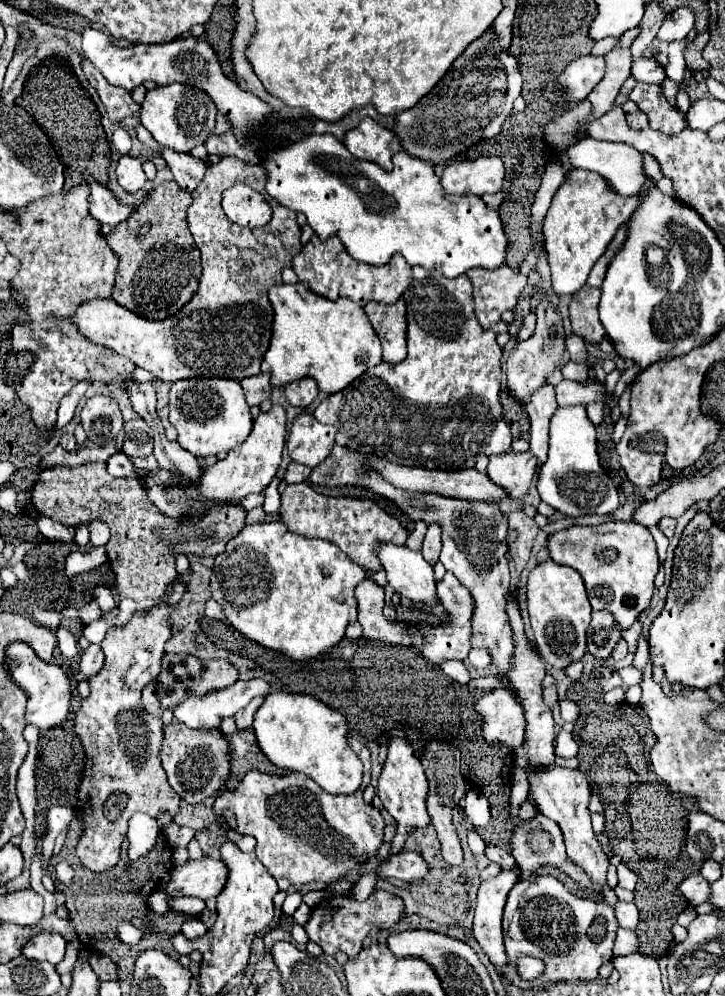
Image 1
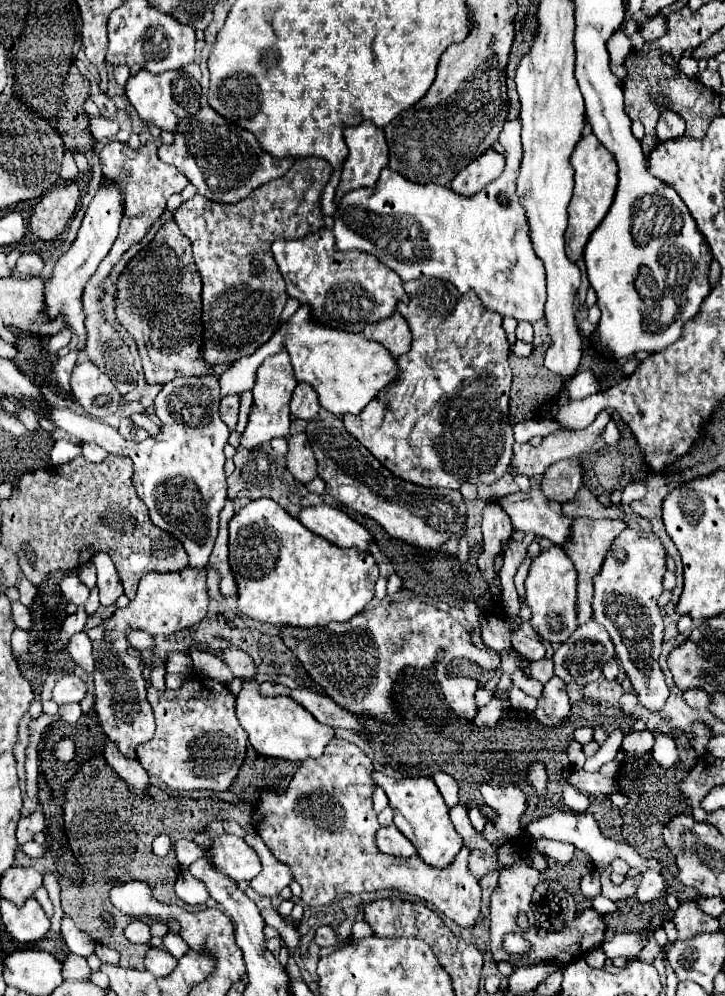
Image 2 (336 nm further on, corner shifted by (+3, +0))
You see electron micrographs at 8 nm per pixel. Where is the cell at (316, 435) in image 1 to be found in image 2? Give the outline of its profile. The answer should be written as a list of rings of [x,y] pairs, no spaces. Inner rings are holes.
[[[296,433],[288,437],[288,453],[286,453],[286,469],[300,481],[308,483],[316,477],[316,459],[310,449],[310,441],[306,433]]]

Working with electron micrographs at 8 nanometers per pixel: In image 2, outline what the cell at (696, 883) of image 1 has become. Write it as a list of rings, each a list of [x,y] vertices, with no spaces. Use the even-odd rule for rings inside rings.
[[[646,871],[636,891],[640,901],[658,901],[668,895],[668,881],[658,871]]]

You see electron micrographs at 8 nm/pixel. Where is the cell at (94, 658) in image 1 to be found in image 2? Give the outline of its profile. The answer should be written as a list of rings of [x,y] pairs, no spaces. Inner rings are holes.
[[[76,633],[70,637],[68,653],[74,659],[76,665],[80,665],[84,671],[94,671],[94,659],[92,659],[92,643],[86,633]]]

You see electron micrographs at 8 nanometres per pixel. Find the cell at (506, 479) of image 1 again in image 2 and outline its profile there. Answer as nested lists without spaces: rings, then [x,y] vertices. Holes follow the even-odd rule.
[[[600,411],[598,417],[594,419],[594,423],[588,429],[582,431],[560,431],[560,433],[552,433],[548,437],[544,437],[544,441],[534,447],[530,443],[516,443],[514,445],[514,457],[512,457],[512,465],[510,465],[510,473],[512,475],[526,475],[526,477],[538,477],[542,475],[552,463],[560,461],[560,459],[572,459],[572,457],[580,457],[584,451],[588,451],[592,447],[592,443],[596,441],[596,437],[602,433],[602,429],[606,427],[606,423],[610,421],[608,411]]]

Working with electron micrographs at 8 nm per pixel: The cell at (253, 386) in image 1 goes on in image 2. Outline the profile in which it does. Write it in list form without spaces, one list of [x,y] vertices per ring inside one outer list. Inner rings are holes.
[[[230,395],[230,397],[224,397],[220,401],[220,415],[222,415],[222,421],[234,429],[236,427],[236,421],[238,421],[238,407],[240,407],[240,397],[238,395]]]

